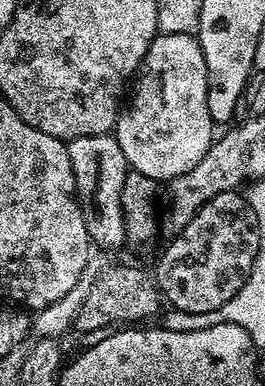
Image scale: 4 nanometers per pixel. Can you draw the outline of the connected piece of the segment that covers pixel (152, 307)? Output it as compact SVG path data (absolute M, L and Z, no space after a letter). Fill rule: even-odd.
M111 266L104 267L95 276L93 284L89 288L89 293L85 296L77 318L73 325L74 331L79 332L99 332L105 328L123 326L126 324L139 324L160 313L163 306L161 293L152 275L137 266Z

